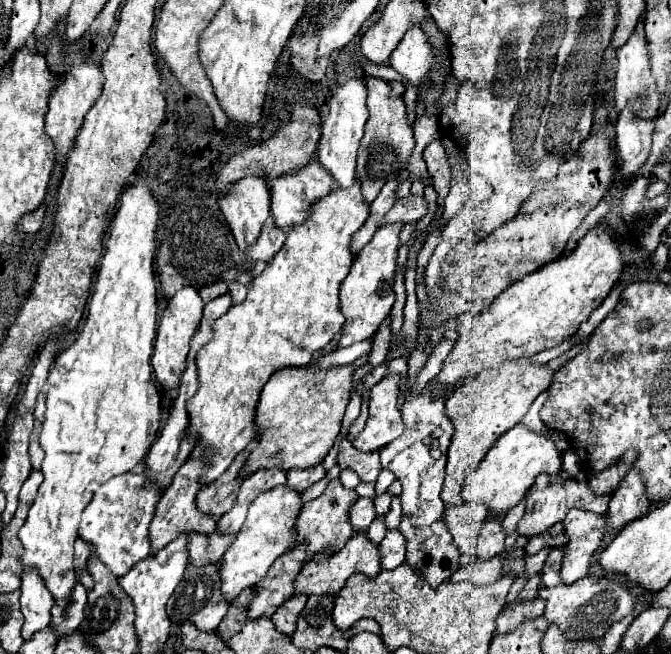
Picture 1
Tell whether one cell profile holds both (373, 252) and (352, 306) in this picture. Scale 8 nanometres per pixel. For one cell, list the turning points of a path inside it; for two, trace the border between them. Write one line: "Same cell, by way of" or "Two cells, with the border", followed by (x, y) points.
Same cell, by way of (365, 282)

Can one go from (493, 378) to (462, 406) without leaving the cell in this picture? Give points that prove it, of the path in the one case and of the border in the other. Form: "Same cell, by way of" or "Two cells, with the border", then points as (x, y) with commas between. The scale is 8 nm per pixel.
Same cell, by way of (474, 388)

